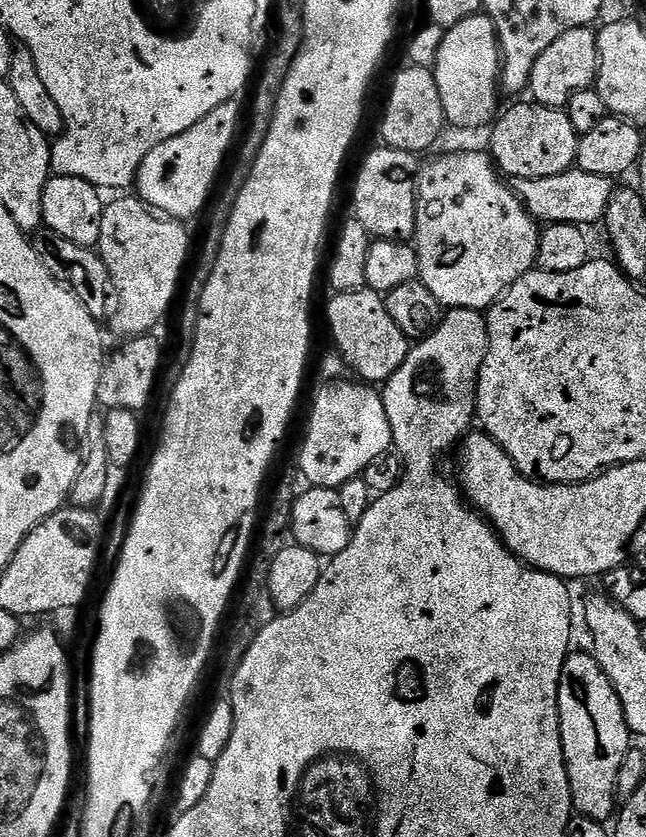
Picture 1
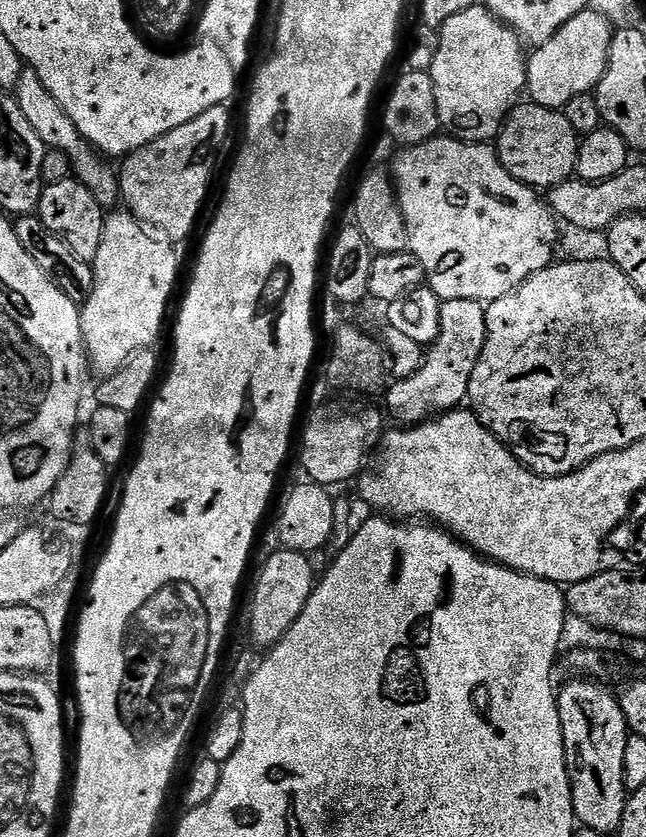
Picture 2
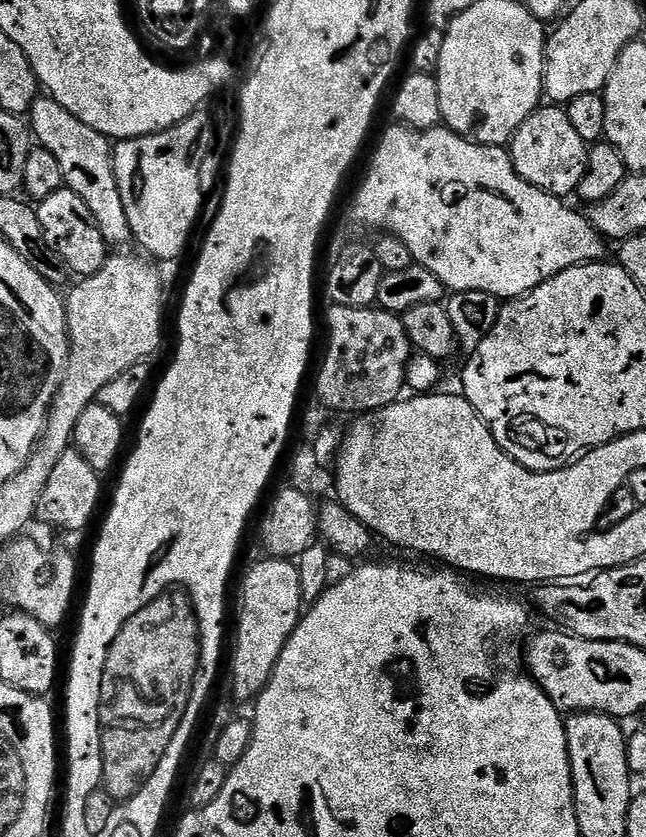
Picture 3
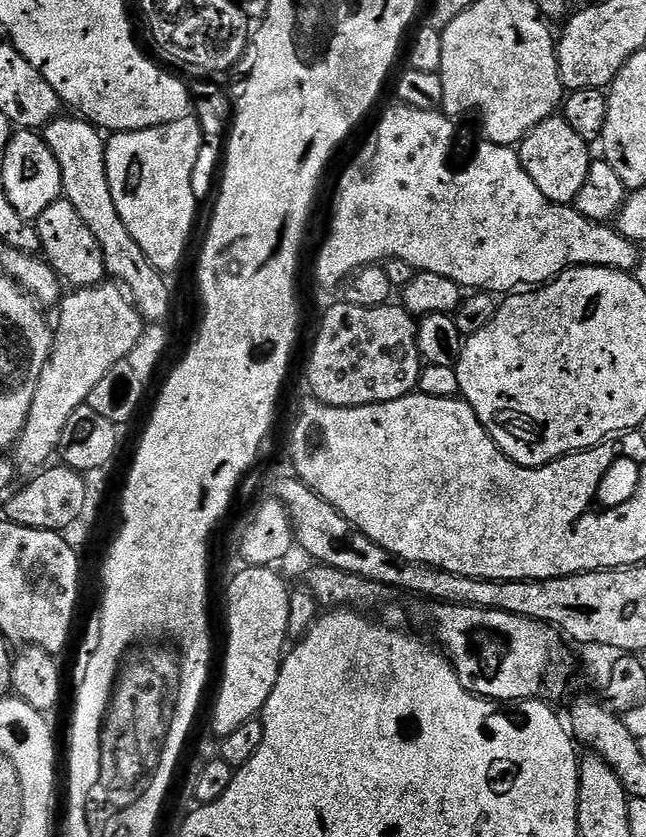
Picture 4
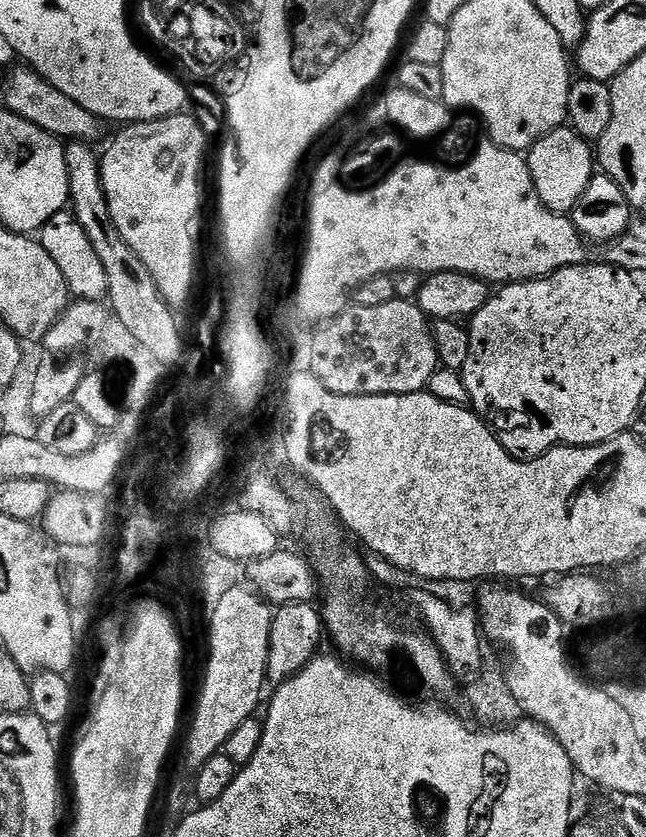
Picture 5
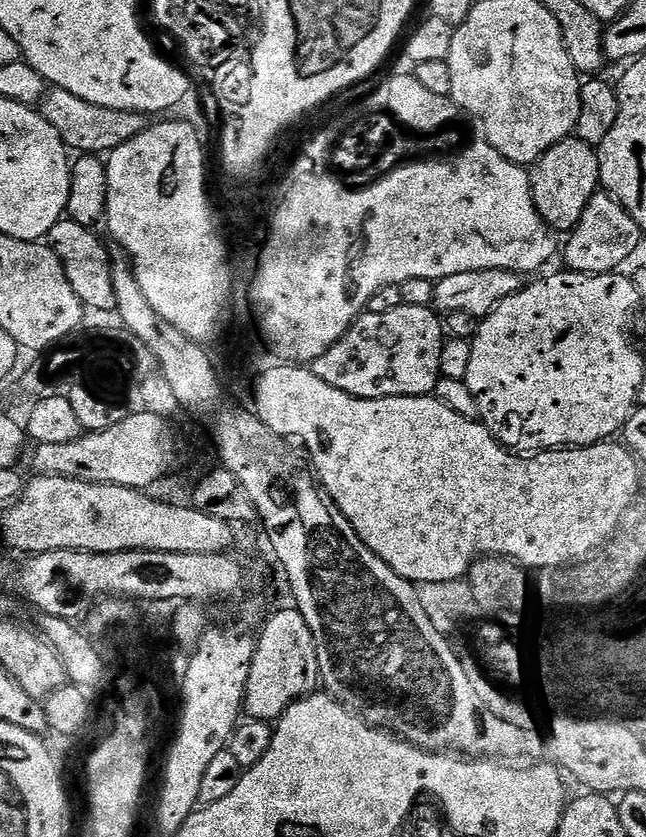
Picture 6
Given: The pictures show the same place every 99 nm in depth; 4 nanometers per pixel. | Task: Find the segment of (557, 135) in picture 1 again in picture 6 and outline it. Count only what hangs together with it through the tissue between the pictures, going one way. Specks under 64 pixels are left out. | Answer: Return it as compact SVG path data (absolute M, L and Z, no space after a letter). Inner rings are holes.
M573 134L568 139L550 146L542 158L531 165L532 197L538 214L553 233L571 233L578 226L590 198L601 187L600 154L593 145L582 142Z

